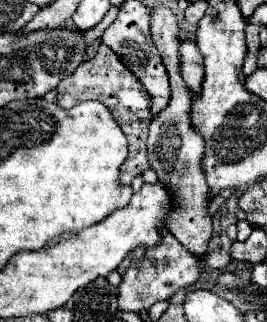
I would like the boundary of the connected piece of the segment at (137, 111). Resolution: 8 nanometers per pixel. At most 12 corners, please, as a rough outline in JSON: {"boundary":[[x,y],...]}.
{"boundary":[[105,44],[57,86],[57,106],[99,100],[129,154],[119,182],[143,174],[151,96]]}

